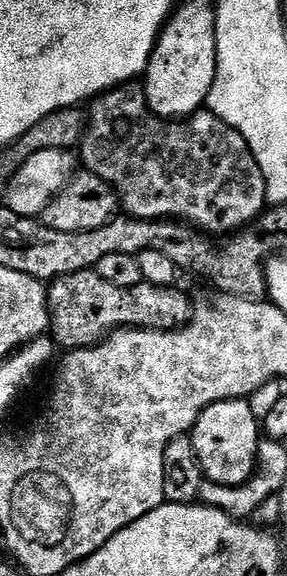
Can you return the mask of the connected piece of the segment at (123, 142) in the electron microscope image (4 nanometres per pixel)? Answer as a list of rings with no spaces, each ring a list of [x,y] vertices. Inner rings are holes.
[[[143,86],[113,87],[91,100],[88,130],[78,148],[83,166],[116,190],[125,216],[134,219],[170,219],[187,223],[212,237],[228,237],[260,218],[266,210],[266,181],[250,145],[226,121],[201,109],[183,121],[159,119],[151,114]]]

